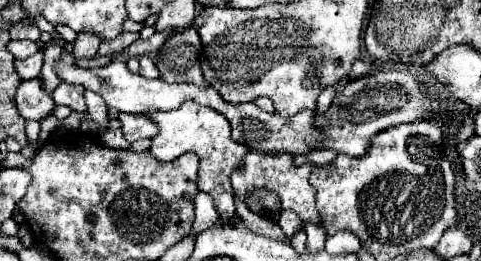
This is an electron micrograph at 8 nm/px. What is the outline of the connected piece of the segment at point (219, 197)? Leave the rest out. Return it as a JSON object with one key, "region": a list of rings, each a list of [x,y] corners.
{"region":[[[185,102],[179,110],[171,112],[159,112],[159,114],[147,114],[153,118],[153,122],[159,126],[159,134],[153,138],[151,154],[161,160],[169,162],[179,158],[185,152],[193,152],[199,156],[199,178],[197,188],[213,198],[215,210],[221,218],[233,216],[233,186],[231,186],[231,174],[235,168],[243,164],[243,156],[249,152],[247,146],[235,142],[231,138],[231,126],[227,118],[211,108],[199,106],[195,102]]]}

